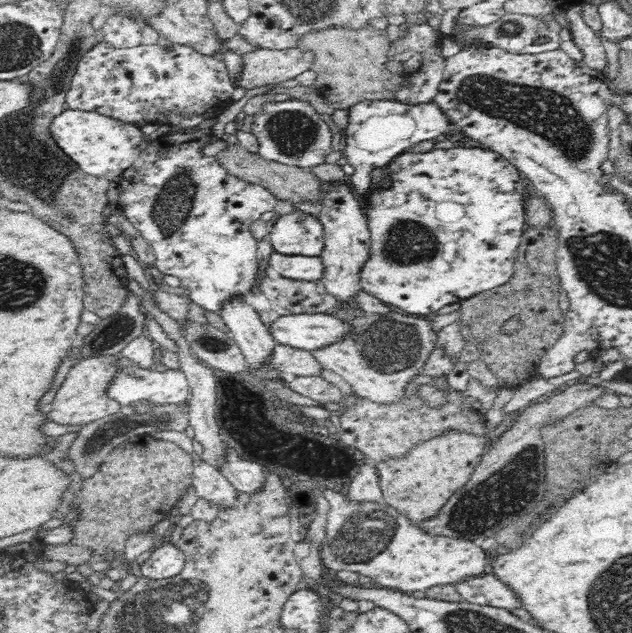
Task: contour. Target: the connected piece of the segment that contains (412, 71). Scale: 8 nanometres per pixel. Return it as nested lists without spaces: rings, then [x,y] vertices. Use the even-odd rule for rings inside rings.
[[[428,23],[402,25],[407,29],[405,38],[389,44],[388,60],[403,62],[405,68],[402,74],[406,85],[395,93],[395,99],[404,104],[417,105],[433,101],[439,93],[439,86],[444,81],[445,59],[441,55],[442,34],[438,34]]]

